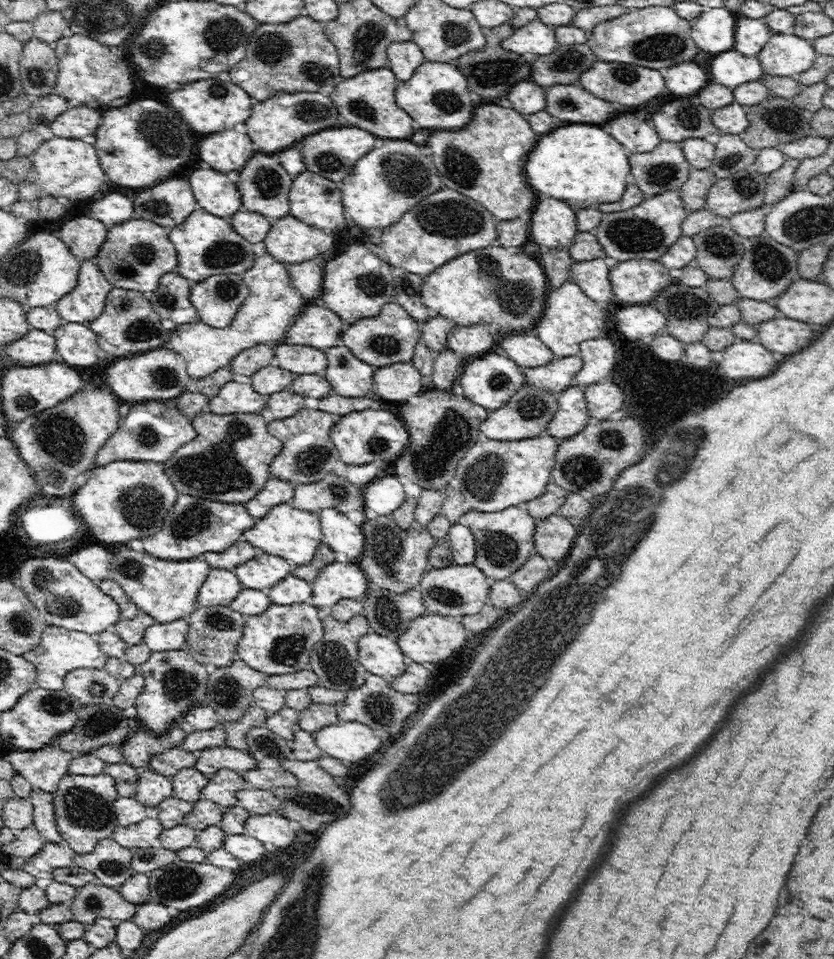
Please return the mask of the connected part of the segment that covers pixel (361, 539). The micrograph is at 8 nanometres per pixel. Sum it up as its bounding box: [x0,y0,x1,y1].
[319,508,365,562]

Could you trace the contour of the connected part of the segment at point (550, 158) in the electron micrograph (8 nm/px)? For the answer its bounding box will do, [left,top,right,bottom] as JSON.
[526,124,630,212]

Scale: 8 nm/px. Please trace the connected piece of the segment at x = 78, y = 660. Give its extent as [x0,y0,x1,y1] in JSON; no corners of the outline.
[23,625,109,690]

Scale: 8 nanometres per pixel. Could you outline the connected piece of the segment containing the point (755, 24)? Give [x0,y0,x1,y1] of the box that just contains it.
[735,13,774,56]

